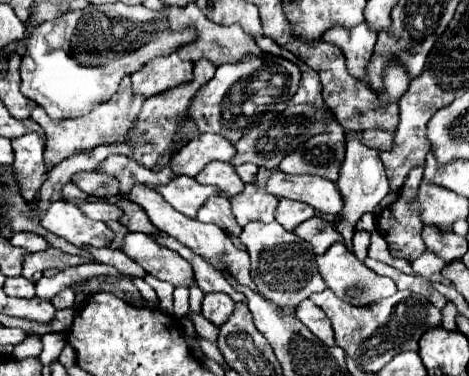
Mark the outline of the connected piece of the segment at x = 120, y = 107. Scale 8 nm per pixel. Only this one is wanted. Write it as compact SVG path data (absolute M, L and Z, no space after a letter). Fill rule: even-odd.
M123 81L119 91L109 101L97 105L97 109L93 109L85 117L49 119L49 115L41 107L35 107L33 113L31 113L31 119L37 121L43 127L45 135L47 135L47 141L45 141L45 165L53 167L53 165L61 163L65 157L71 157L73 153L95 149L97 145L101 145L101 141L117 141L117 137L125 137L125 129L129 129L129 125L133 125L133 121L137 121L137 115L141 111L143 101L145 101L143 97L133 95L131 83Z

